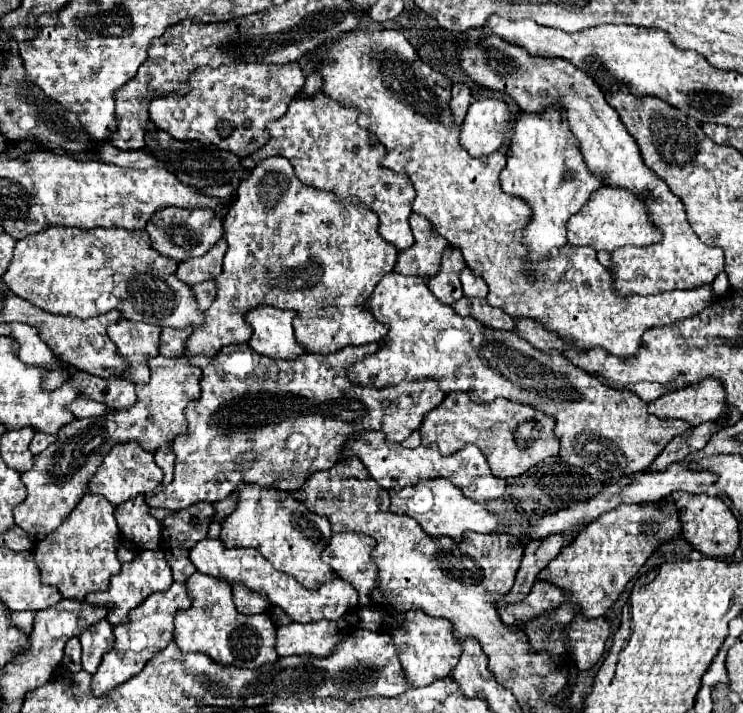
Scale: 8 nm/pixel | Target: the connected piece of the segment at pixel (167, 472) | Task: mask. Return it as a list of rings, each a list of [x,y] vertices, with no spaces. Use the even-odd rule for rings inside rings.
[[[168,445],[168,449],[160,449],[160,453],[156,453],[154,457],[156,457],[156,465],[164,471],[164,479],[162,479],[162,483],[154,491],[148,491],[148,493],[160,493],[160,489],[164,485],[168,485],[168,481],[172,481],[172,473],[174,473],[172,465],[174,465],[176,455],[172,453],[172,445]]]

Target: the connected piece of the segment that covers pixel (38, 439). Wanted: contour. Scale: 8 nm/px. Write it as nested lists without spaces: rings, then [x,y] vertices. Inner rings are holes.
[[[36,431],[36,433],[34,433],[34,439],[32,439],[32,443],[30,443],[30,451],[32,451],[34,455],[38,455],[38,453],[42,453],[48,445],[52,445],[54,441],[56,441],[56,435],[48,435],[48,433]]]

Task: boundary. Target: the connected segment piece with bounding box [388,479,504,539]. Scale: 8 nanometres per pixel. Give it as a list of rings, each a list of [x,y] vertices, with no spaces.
[[[432,479],[432,481],[422,481],[416,487],[408,487],[402,491],[390,489],[390,513],[396,515],[408,515],[420,523],[420,527],[430,535],[448,535],[452,539],[462,539],[464,531],[476,531],[476,533],[494,533],[504,525],[504,519],[500,515],[488,513],[484,509],[484,503],[476,503],[472,499],[466,499],[458,487],[454,487],[446,479]]]

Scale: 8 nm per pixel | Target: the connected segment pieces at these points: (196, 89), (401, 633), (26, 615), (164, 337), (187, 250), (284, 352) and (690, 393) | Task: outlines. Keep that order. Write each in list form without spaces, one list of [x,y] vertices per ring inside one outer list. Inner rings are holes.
[[[230,63],[222,65],[218,69],[202,67],[190,75],[190,87],[192,91],[188,95],[170,95],[170,97],[158,97],[150,103],[150,121],[158,127],[170,133],[172,137],[180,141],[200,141],[206,145],[216,145],[220,149],[228,149],[230,153],[236,153],[238,157],[248,157],[256,149],[268,141],[268,121],[280,119],[290,101],[296,97],[296,93],[304,87],[306,75],[298,63],[288,65],[266,65],[266,63]]]
[[[420,609],[408,611],[404,615],[400,627],[392,629],[390,635],[394,639],[396,653],[402,661],[404,671],[406,671],[408,683],[412,683],[415,688],[430,685],[432,681],[450,675],[460,659],[460,653],[462,653],[458,639],[452,635],[452,623],[448,619],[424,615],[424,613],[420,613]]]
[[[10,611],[10,619],[22,633],[32,633],[32,623],[34,623],[34,611]]]
[[[164,327],[160,335],[160,355],[164,357],[180,357],[184,351],[184,341],[190,337],[190,329],[172,329]]]
[[[166,207],[156,211],[148,223],[154,223],[150,227],[152,245],[158,253],[172,257],[174,261],[186,261],[190,257],[200,257],[212,249],[212,245],[222,239],[224,225],[222,219],[218,219],[212,209],[180,209],[180,207]]]
[[[256,307],[246,313],[246,321],[252,325],[254,333],[248,345],[272,359],[296,359],[306,353],[306,349],[296,341],[292,321],[296,311],[284,311],[274,307]]]
[[[706,379],[686,389],[664,393],[648,403],[648,413],[660,419],[684,419],[690,425],[716,421],[722,411],[726,411],[724,389],[716,379]]]

